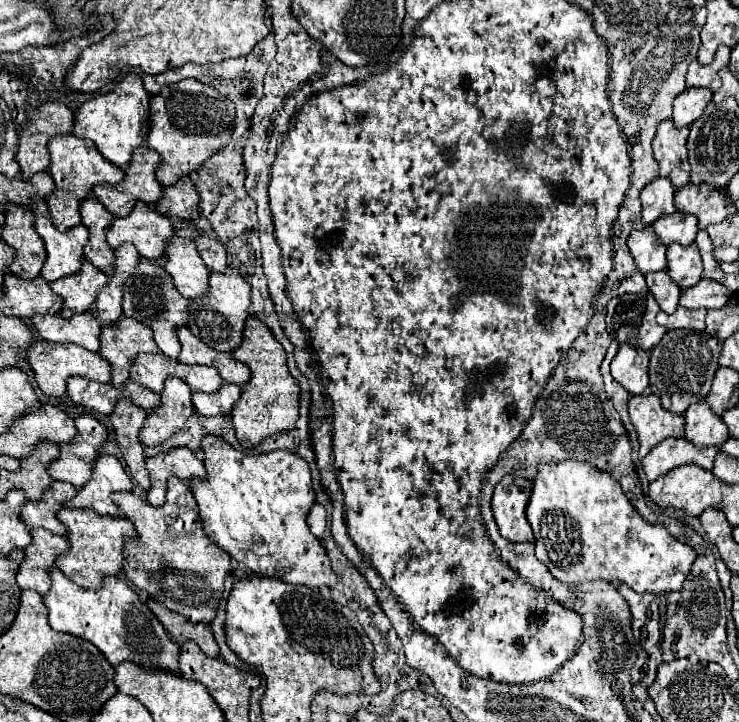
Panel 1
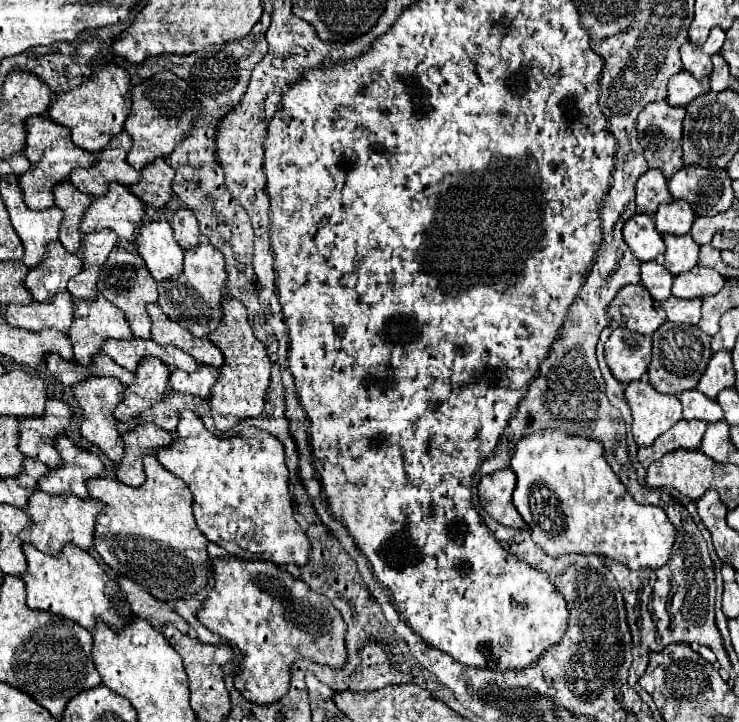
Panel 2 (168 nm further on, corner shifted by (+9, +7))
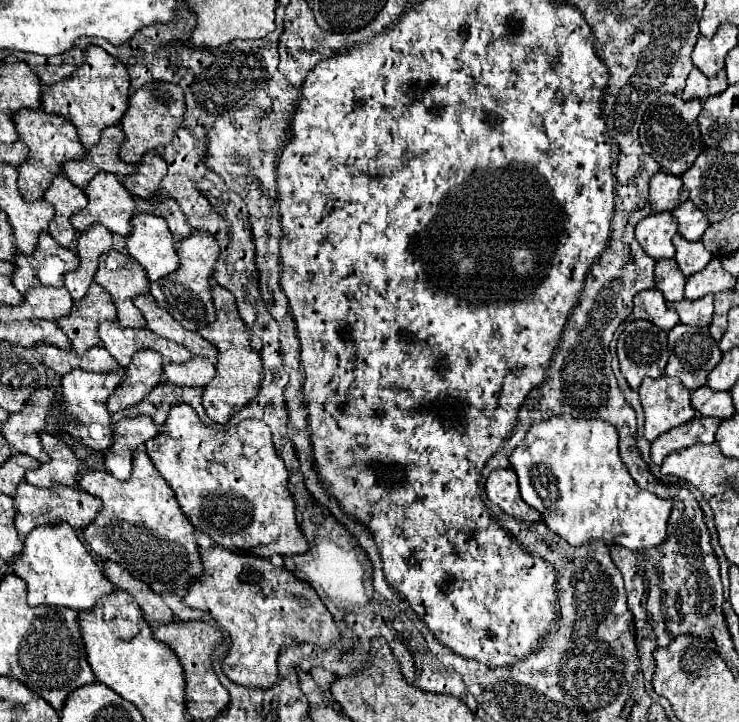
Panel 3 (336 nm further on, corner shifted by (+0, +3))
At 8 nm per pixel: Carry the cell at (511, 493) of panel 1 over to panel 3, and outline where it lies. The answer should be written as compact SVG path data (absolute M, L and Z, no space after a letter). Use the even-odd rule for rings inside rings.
M495 469L485 483L487 497L499 505L505 513L523 519L527 523L541 519L541 513L537 509L529 507L521 495L519 495L519 485L517 485L517 475L511 469Z

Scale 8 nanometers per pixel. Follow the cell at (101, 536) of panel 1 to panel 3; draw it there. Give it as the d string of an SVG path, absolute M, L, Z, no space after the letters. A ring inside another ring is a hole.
M25 481L17 485L13 501L15 501L15 519L13 521L15 521L15 527L21 537L31 533L37 525L57 525L61 521L69 523L75 531L83 531L85 525L89 525L101 509L101 499L97 499L95 495L91 495L87 491L67 487L67 485L53 485L49 489L39 489Z

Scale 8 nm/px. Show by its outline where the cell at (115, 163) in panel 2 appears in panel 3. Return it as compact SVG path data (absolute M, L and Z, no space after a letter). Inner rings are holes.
M115 125L105 127L101 131L99 143L93 145L91 149L87 149L83 159L67 161L63 165L63 173L67 175L67 179L73 185L77 185L81 189L85 189L85 183L89 183L99 171L107 171L117 177L125 177L125 175L133 173L135 165L129 165L119 159L121 141L123 141L123 133L119 127L115 127Z

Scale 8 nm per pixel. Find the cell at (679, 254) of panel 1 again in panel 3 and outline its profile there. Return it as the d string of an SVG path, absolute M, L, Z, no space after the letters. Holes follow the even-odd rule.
M675 235L673 237L673 245L675 245L675 249L677 249L677 255L675 255L675 259L677 259L677 263L679 263L679 267L681 267L681 271L683 271L683 275L685 277L691 277L693 273L697 273L697 271L701 271L703 267L707 267L707 263L711 261L711 253L703 247L703 243L701 241L687 241L683 235Z

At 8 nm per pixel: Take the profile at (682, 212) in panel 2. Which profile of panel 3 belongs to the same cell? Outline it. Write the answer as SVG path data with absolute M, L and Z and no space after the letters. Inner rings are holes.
M691 199L681 203L673 211L673 217L679 223L679 233L683 237L687 237L687 241L699 241L703 237L705 229L709 227L709 219L705 217L705 213L701 209L695 207L695 203Z

